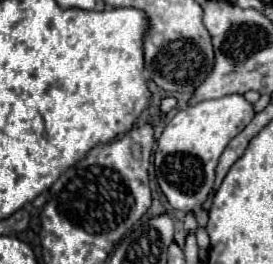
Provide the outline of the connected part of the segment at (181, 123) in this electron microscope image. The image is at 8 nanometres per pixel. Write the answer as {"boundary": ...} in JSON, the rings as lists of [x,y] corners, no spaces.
{"boundary":[[[225,95],[211,101],[201,101],[179,111],[165,127],[155,149],[155,173],[169,205],[185,213],[193,213],[201,227],[207,227],[209,211],[203,203],[213,193],[215,169],[229,141],[239,135],[253,119],[255,109],[243,95]]]}

